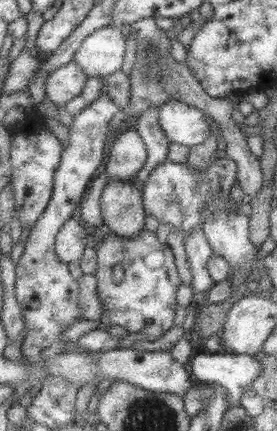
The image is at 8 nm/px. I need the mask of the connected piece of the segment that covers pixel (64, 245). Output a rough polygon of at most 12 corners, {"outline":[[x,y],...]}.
{"outline":[[67,219],[55,239],[64,263],[77,260],[87,242],[84,223]]}

